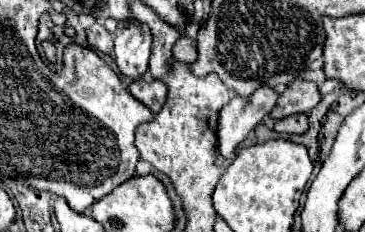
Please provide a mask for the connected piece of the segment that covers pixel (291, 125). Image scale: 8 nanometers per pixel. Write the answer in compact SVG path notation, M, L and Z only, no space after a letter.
M296 114L296 116L276 120L274 130L284 132L284 134L302 134L302 132L308 130L308 116L306 114Z

